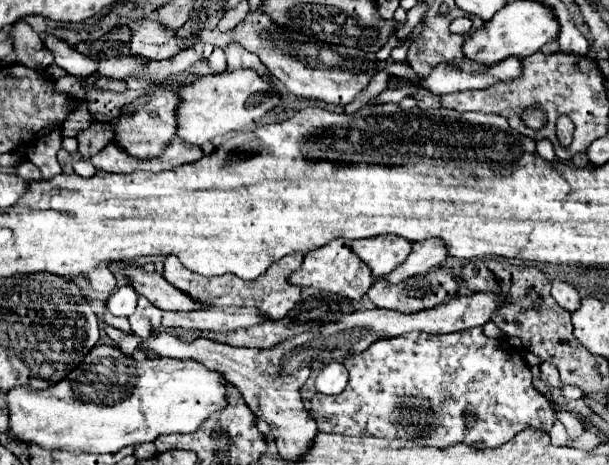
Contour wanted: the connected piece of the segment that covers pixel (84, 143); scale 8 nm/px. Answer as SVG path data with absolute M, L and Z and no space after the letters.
M94 122L88 130L80 132L76 136L78 140L78 154L82 160L90 160L94 154L98 154L112 138L112 124L100 124Z

